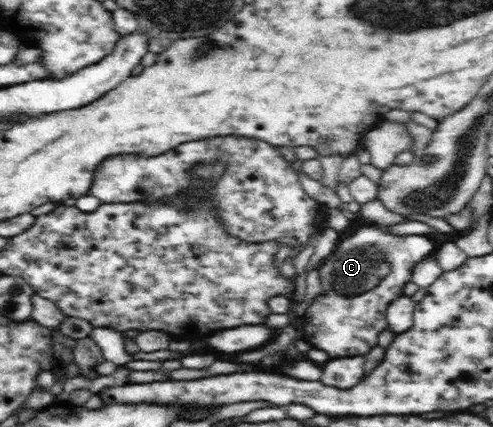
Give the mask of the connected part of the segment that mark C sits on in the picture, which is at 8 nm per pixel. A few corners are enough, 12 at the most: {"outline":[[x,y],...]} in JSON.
{"outline":[[363,226],[318,265],[303,334],[361,356],[438,243]]}

